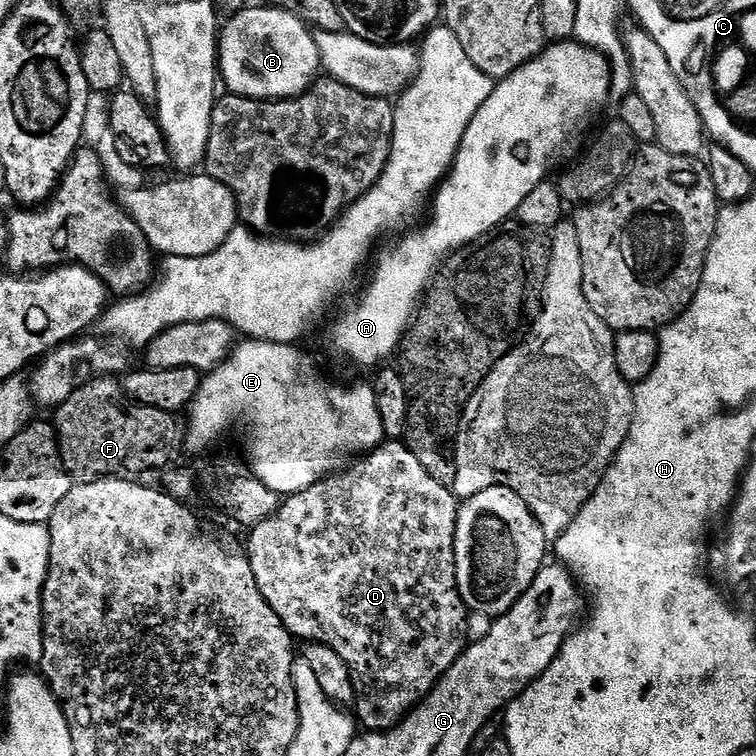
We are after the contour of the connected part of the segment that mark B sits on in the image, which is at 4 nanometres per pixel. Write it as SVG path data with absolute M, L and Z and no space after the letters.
M271 6L244 8L228 25L223 25L218 37L219 75L231 95L248 96L252 100L291 100L307 92L321 75L322 61L316 37L295 11Z

